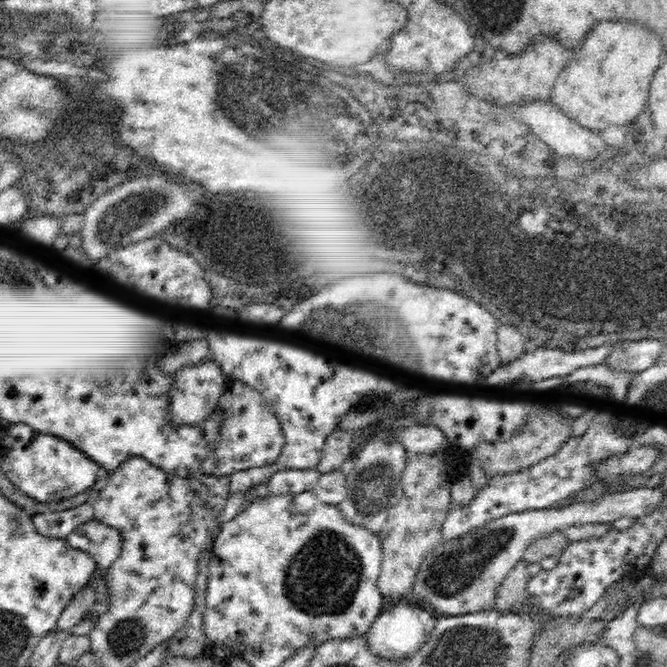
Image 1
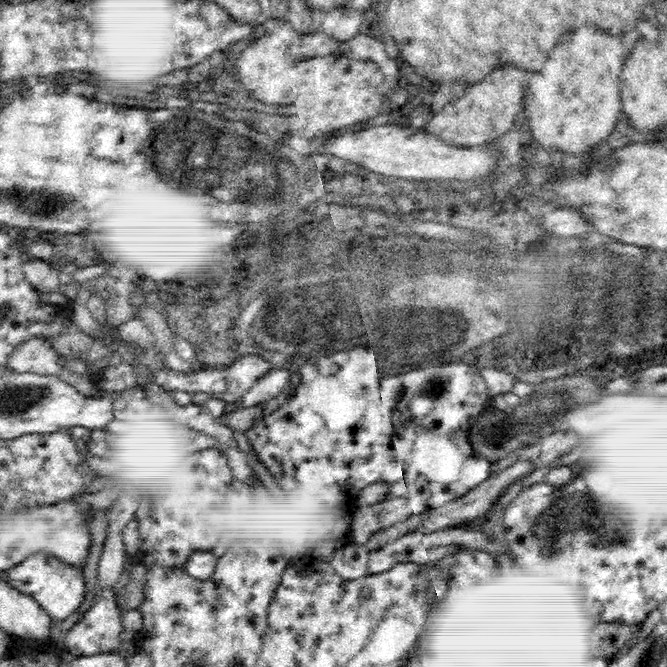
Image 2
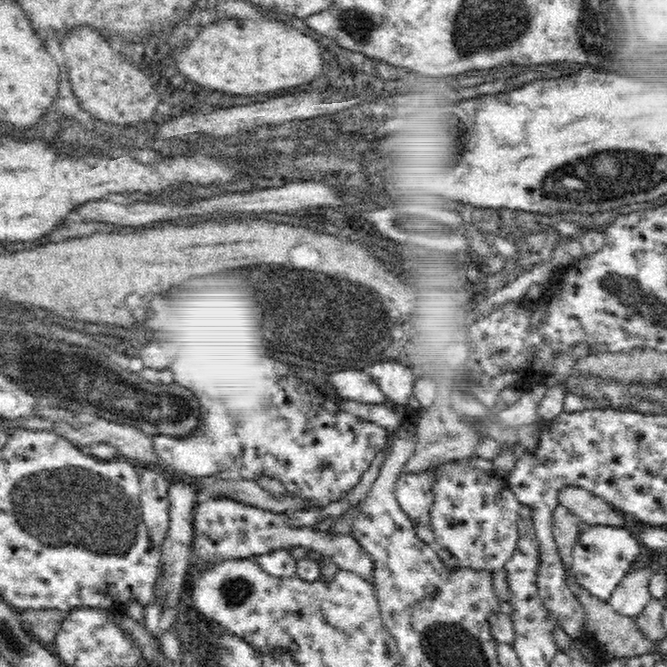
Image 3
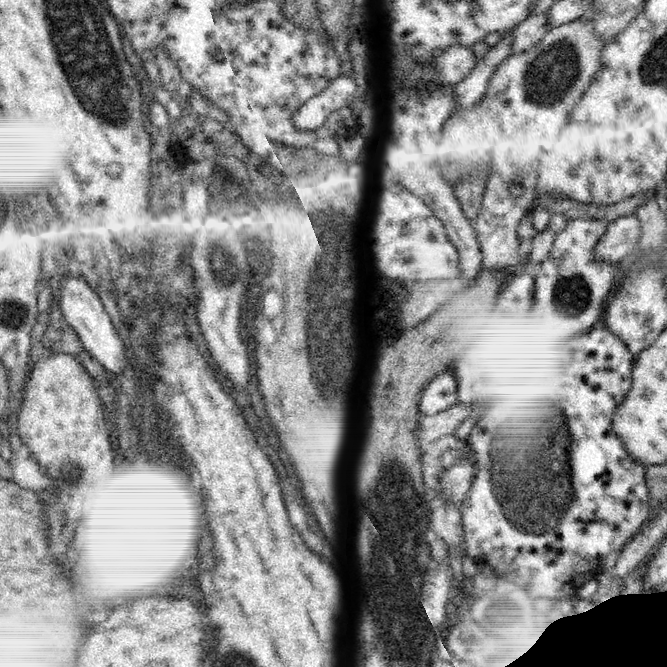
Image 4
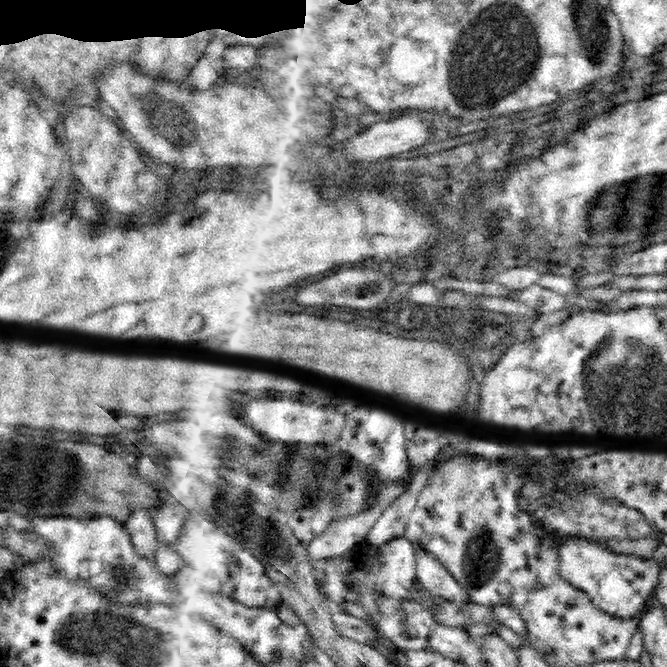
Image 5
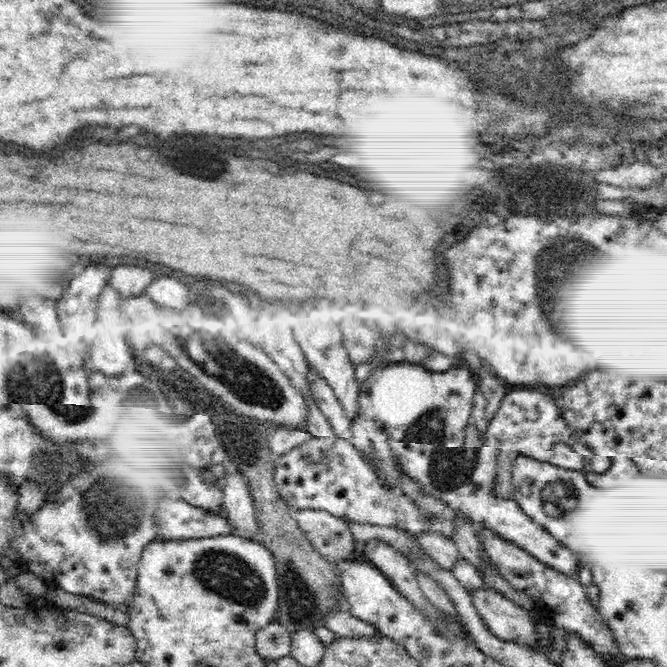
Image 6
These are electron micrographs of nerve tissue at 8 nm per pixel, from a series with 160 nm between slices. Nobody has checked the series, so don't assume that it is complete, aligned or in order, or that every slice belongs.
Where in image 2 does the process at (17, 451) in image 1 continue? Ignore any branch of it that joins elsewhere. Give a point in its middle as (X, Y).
(59, 590)

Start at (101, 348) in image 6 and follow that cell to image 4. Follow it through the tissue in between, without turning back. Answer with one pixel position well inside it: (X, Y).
(440, 394)

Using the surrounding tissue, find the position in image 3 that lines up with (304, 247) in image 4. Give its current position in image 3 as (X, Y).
(395, 290)

